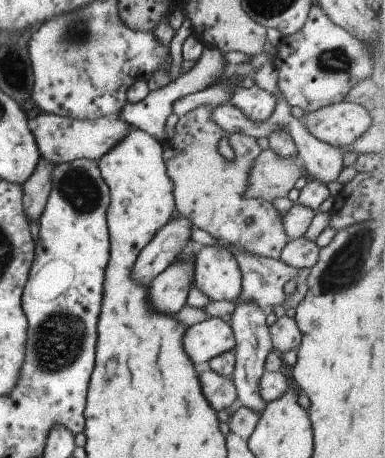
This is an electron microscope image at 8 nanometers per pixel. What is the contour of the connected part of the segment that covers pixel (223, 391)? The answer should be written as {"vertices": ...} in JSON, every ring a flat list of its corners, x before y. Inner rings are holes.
{"vertices":[[211,370,201,371,198,381,203,397,216,412,227,411,236,405,237,395,233,381]]}

